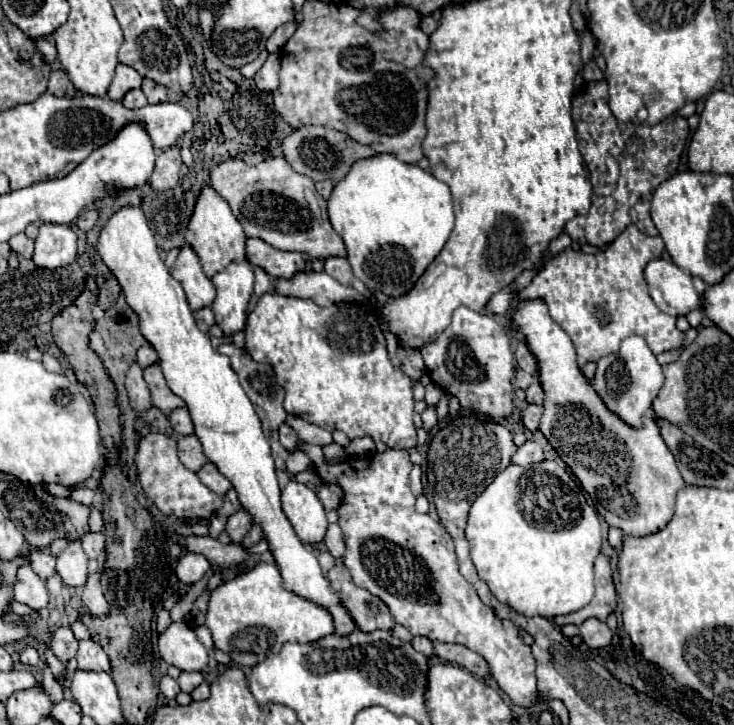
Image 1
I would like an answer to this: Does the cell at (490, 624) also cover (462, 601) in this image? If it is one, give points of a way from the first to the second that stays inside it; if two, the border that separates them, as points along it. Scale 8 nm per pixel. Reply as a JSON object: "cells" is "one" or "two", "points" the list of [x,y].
{"cells":"one","points":[[475,617]]}

